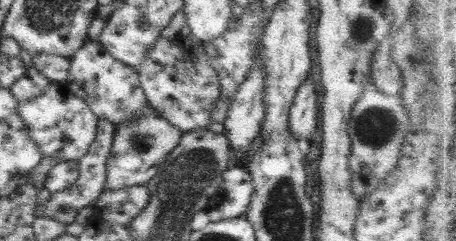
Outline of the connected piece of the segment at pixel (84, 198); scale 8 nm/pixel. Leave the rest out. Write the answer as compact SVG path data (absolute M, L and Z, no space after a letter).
M104 118L98 119L96 141L92 144L92 147L89 147L87 154L77 162L80 168L77 182L63 191L51 194L51 198L47 203L38 203L35 217L49 216L49 218L59 220L59 222L65 222L65 224L68 225L75 221L75 217L81 208L91 205L102 195L102 193L104 193L107 161L113 146L115 133L116 129L111 121Z

